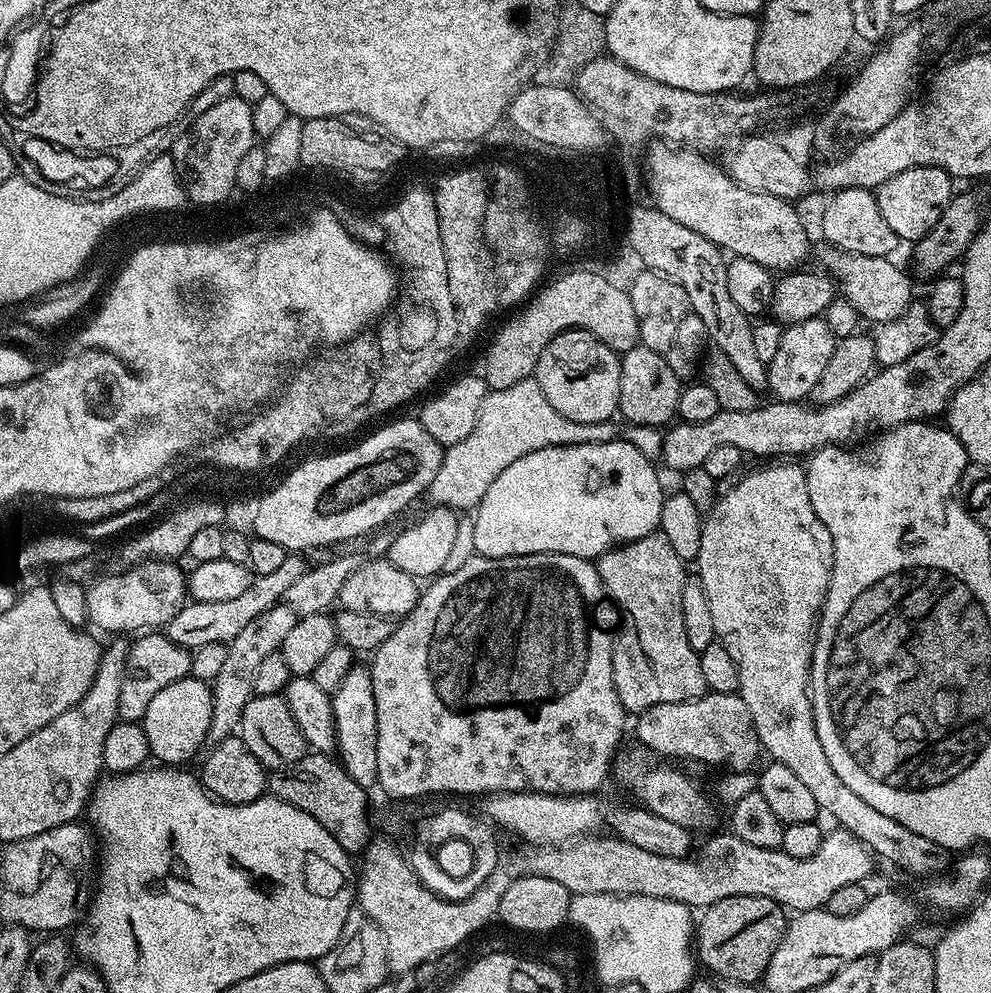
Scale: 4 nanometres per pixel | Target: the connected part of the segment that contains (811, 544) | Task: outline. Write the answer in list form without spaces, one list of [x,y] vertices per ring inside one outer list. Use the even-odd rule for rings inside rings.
[[[772,462],[769,464],[772,464],[769,468],[760,468],[757,472],[744,474],[741,481],[738,482],[738,486],[735,486],[730,494],[717,499],[716,505],[704,516],[702,546],[695,558],[695,563],[700,564],[698,578],[702,582],[702,590],[706,590],[706,598],[710,602],[716,639],[722,646],[726,646],[726,650],[730,650],[730,658],[734,658],[738,666],[738,682],[740,683],[738,694],[742,698],[742,702],[746,702],[746,710],[750,710],[750,718],[754,718],[754,730],[760,739],[761,749],[767,755],[769,752],[772,755],[769,757],[775,763],[788,767],[810,789],[814,802],[818,802],[821,813],[825,817],[828,815],[830,819],[836,820],[832,822],[846,829],[850,834],[854,834],[854,838],[861,840],[879,859],[881,856],[882,859],[889,860],[894,867],[901,868],[902,871],[909,872],[912,876],[939,877],[941,874],[947,873],[944,872],[947,868],[949,871],[949,849],[938,846],[930,838],[922,838],[922,834],[914,834],[914,830],[906,830],[906,826],[902,826],[902,822],[894,822],[894,818],[889,818],[887,814],[881,814],[879,810],[874,810],[874,806],[862,802],[862,798],[858,798],[858,794],[854,794],[854,790],[850,790],[850,786],[846,786],[846,782],[842,782],[842,778],[838,778],[838,774],[834,774],[834,766],[830,766],[830,762],[826,762],[826,750],[822,750],[822,742],[818,742],[818,730],[814,722],[810,681],[812,679],[812,650],[816,642],[816,629],[820,619],[820,609],[824,607],[824,599],[828,593],[828,583],[832,577],[832,563],[836,557],[836,551],[830,530],[826,530],[822,518],[818,518],[814,514],[814,506],[810,502],[810,490],[806,486],[807,471],[801,465],[799,468],[796,465],[799,463],[796,462]]]

